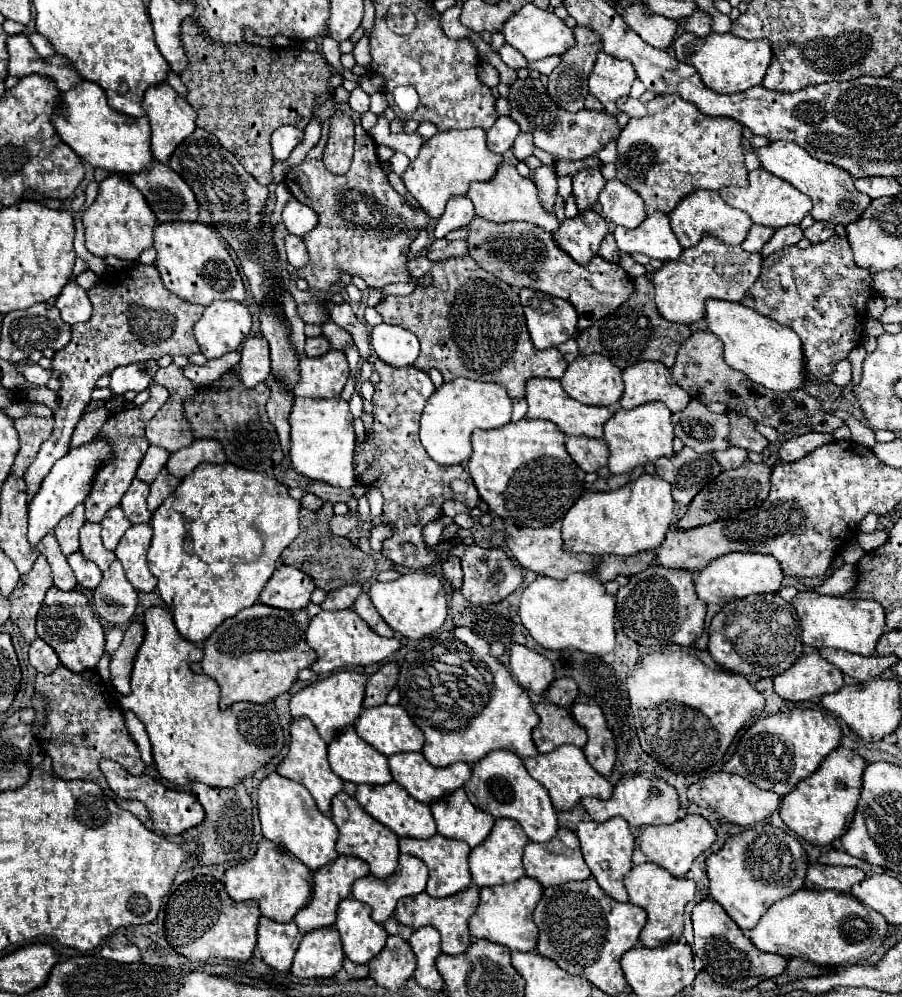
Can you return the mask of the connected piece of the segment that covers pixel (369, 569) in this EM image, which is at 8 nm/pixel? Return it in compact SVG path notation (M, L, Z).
M324 502L324 506L316 512L302 508L300 510L300 534L282 552L284 564L290 564L290 566L306 572L308 576L312 576L316 588L322 588L326 592L332 592L334 590L332 586L350 584L354 578L358 578L360 582L366 582L374 572L374 558L370 554L362 552L360 546L354 546L348 538L332 534L332 530L330 530L332 516L334 516L334 512L332 512L330 502Z

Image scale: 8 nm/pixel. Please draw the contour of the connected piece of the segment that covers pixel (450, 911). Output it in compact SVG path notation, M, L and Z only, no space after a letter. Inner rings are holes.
M474 884L458 894L448 896L448 898L432 898L426 892L420 892L416 896L402 898L396 906L394 916L400 920L400 924L410 926L410 928L420 928L420 926L428 926L428 924L434 926L442 938L442 952L444 954L460 954L472 942L472 936L468 932L468 918L478 908L478 892L480 892L480 888Z

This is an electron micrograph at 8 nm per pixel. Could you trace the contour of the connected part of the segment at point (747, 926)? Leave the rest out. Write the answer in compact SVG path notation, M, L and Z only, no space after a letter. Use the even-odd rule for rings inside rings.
M758 824L756 828L728 838L718 852L706 858L710 898L718 902L744 932L748 932L758 924L770 904L802 888L806 866L806 850L794 836L772 828L770 824Z

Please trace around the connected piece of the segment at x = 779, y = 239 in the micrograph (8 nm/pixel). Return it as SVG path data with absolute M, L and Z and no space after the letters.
M792 224L792 226L782 226L780 230L774 232L774 236L764 244L762 248L762 256L770 256L772 252L784 248L784 246L790 246L790 244L796 244L802 240L802 228Z

